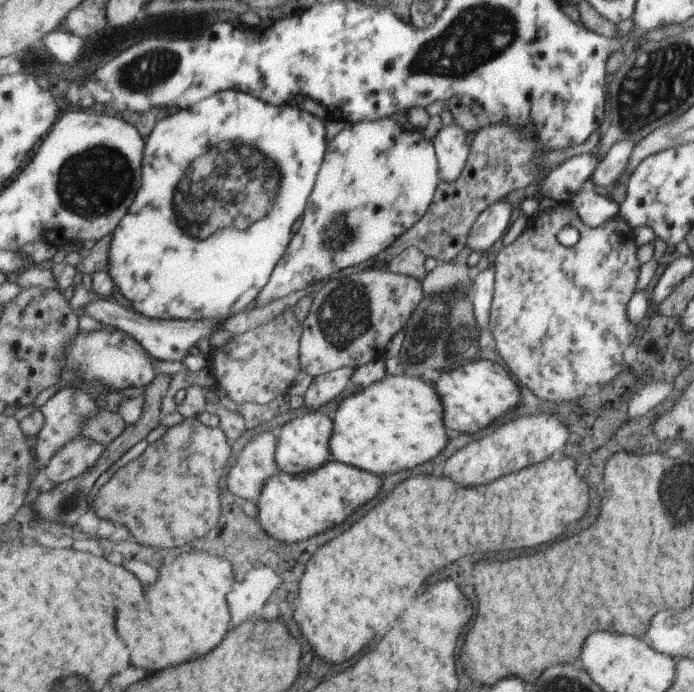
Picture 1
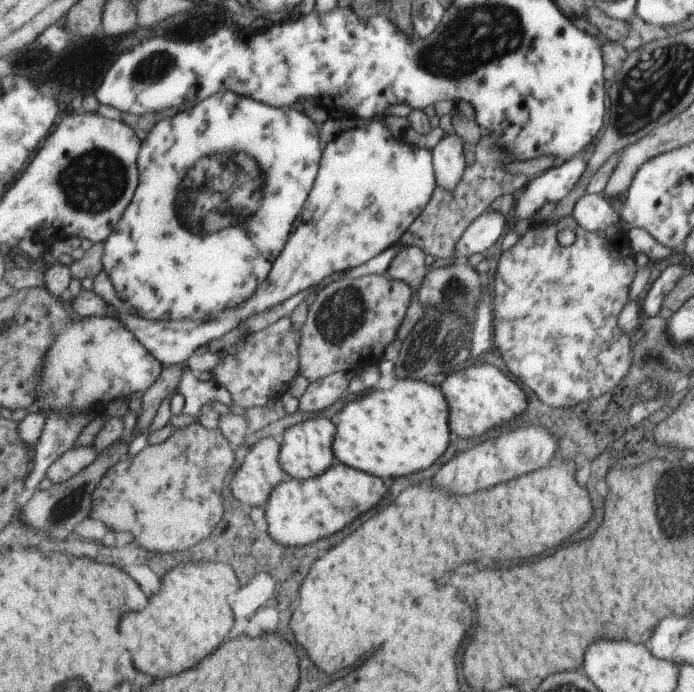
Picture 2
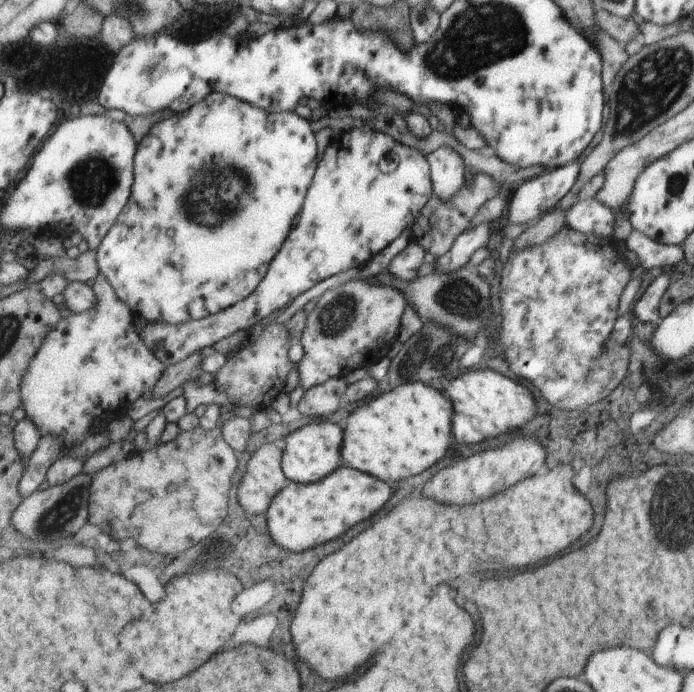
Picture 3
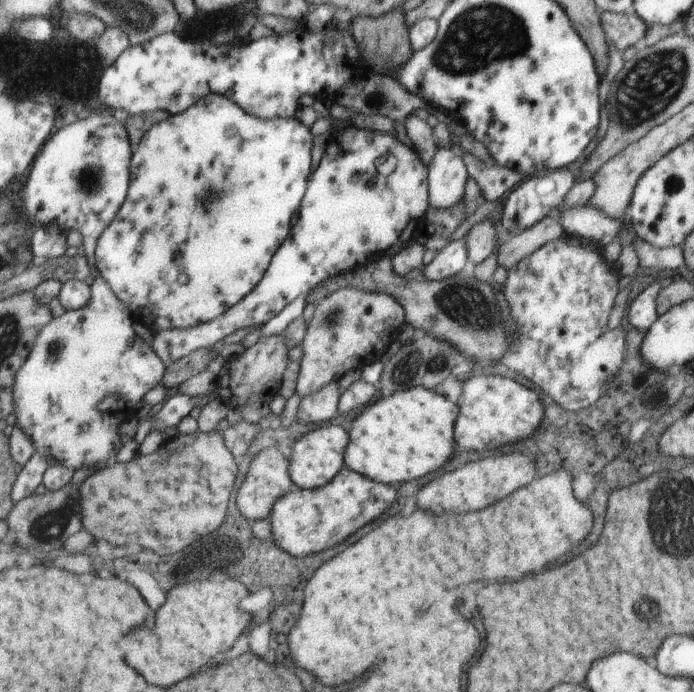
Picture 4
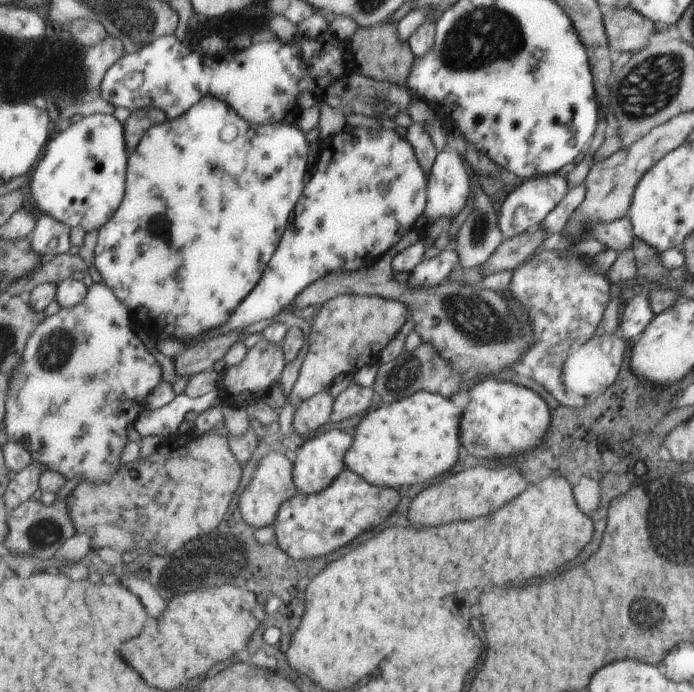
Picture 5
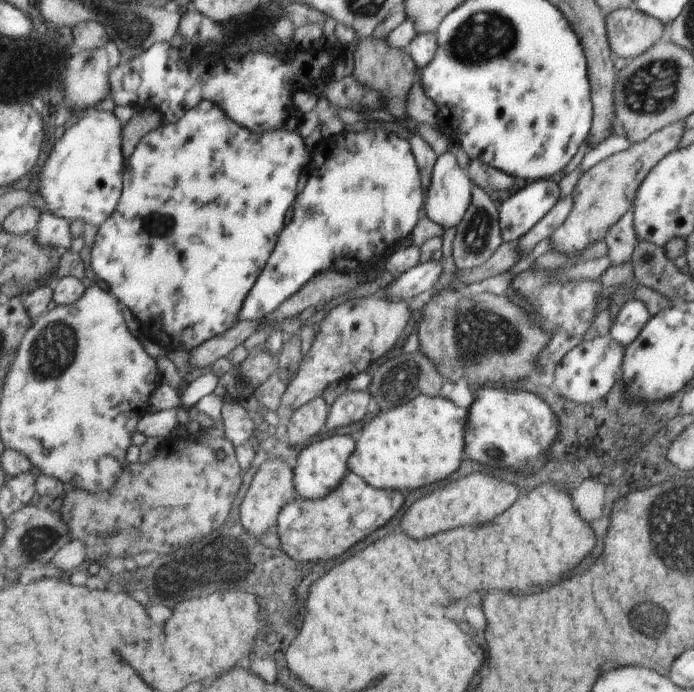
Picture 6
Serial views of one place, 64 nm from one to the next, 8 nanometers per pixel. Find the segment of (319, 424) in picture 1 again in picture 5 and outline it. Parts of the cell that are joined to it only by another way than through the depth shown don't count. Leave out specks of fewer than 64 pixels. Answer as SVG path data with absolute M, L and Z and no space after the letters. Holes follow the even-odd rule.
M339 430L321 432L319 436L315 434L315 438L307 440L305 444L301 444L293 452L293 460L295 460L295 486L299 488L299 494L315 496L319 492L325 492L337 480L337 476L345 470L345 454L349 452L351 446L353 446L353 438L347 436L345 432L339 432Z

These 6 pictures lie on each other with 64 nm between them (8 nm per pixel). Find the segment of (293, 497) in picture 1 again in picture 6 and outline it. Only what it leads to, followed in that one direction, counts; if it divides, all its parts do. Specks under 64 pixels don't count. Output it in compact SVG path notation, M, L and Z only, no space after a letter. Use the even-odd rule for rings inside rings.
M347 472L347 476L341 480L341 484L323 500L311 502L305 498L299 498L281 510L281 514L277 518L277 536L281 540L281 550L295 562L333 560L339 554L343 554L347 548L351 548L355 542L363 540L373 530L377 530L379 526L389 522L397 514L401 504L403 504L403 496L397 490L377 490L375 486L367 484L361 476L357 476L355 472Z

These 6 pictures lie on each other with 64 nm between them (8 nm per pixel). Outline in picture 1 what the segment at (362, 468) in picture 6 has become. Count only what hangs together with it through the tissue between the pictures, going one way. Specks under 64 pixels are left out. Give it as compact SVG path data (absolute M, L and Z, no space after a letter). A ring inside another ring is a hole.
M391 376L345 398L333 414L331 458L373 474L393 474L435 458L449 442L445 434L443 402L421 378Z

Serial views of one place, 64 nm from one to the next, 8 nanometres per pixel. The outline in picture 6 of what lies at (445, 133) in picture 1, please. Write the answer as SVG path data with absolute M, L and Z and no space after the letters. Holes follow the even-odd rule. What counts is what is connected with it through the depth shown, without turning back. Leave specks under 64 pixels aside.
M449 152L439 156L433 166L433 176L427 188L425 216L441 228L457 228L457 224L469 208L469 200L471 186L463 170L455 166L453 156Z

